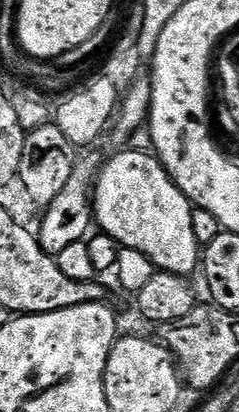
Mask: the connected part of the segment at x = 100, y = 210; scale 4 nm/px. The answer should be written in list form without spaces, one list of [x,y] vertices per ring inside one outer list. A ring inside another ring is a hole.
[[[120,152],[96,176],[93,187],[95,223],[123,249],[142,252],[157,269],[189,277],[200,264],[200,245],[193,228],[194,207],[172,182],[159,158],[146,152]]]

